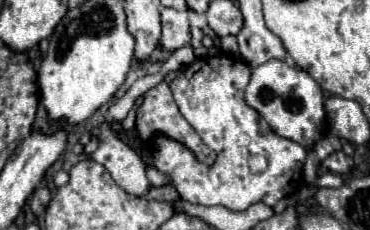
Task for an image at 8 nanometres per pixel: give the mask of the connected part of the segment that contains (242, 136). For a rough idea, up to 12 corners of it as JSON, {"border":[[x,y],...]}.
{"border":[[197,58],[169,84],[217,152],[159,134],[183,200],[241,212],[293,190],[307,150],[245,102],[251,68]]}

